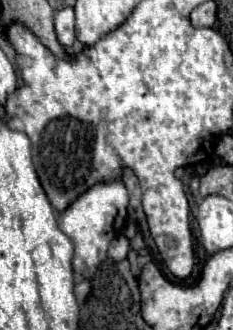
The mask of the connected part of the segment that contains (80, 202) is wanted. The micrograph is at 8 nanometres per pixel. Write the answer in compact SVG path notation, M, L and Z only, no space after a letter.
M120 179L114 181L100 181L92 185L86 193L82 193L74 203L70 203L62 213L58 213L60 229L72 239L74 243L74 257L72 267L76 273L84 277L92 277L98 265L106 259L106 251L110 241L122 231L128 207L128 193Z

